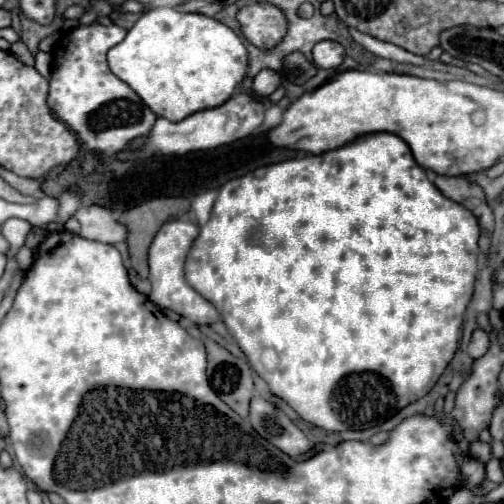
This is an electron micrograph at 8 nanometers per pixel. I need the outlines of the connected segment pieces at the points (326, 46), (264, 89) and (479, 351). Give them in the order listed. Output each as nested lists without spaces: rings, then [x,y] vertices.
[[[319,41],[313,47],[313,63],[321,69],[337,69],[343,63],[345,49],[337,41]]]
[[[263,69],[255,79],[253,79],[253,95],[255,97],[259,97],[259,99],[265,99],[265,97],[269,97],[277,87],[279,87],[279,83],[281,83],[281,77],[275,73],[275,71],[271,71],[271,69]]]
[[[477,329],[477,331],[473,331],[473,335],[471,335],[471,343],[469,343],[469,355],[473,357],[473,359],[479,359],[479,357],[483,357],[485,353],[487,353],[487,349],[489,349],[489,335],[483,331],[483,329]]]

